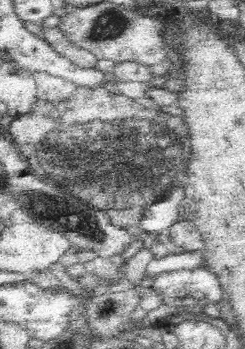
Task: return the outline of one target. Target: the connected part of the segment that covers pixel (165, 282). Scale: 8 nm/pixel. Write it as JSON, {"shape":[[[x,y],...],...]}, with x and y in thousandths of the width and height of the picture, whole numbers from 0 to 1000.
{"shape":[[[849,765],[661,782],[624,802],[616,822],[657,848],[792,851],[812,868],[890,868],[922,851],[898,802]]]}

